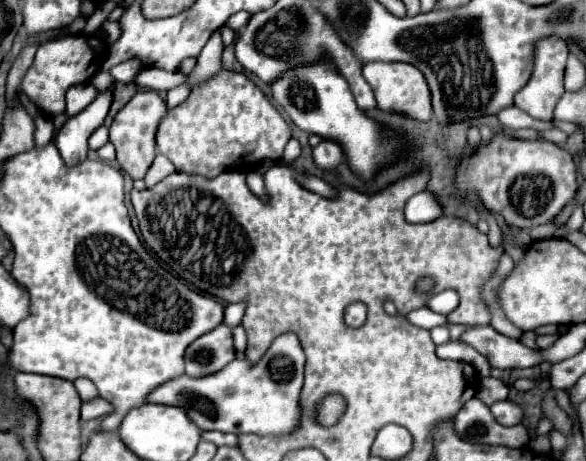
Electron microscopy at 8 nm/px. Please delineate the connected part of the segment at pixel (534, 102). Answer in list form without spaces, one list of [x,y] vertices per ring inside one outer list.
[[[545,37],[537,41],[537,53],[535,53],[535,69],[529,79],[529,83],[515,95],[515,105],[529,113],[535,119],[551,121],[553,119],[553,109],[555,103],[563,95],[563,71],[565,71],[565,61],[567,61],[567,45],[557,39],[557,37]]]

